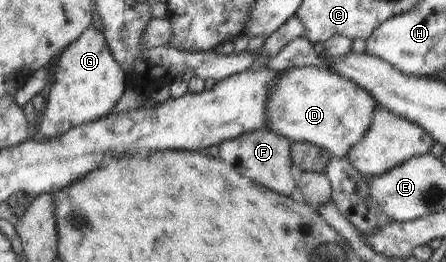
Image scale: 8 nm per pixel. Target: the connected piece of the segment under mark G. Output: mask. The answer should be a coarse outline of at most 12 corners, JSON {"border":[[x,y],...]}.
{"border":[[93,25],[50,69],[43,139],[109,115],[128,86]]}

